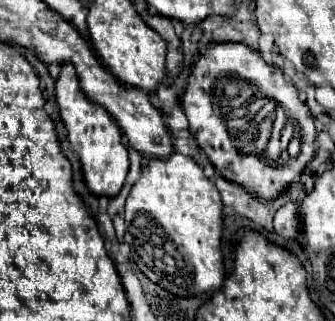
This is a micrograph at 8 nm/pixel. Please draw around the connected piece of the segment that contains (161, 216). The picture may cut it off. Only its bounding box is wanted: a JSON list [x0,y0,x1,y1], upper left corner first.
[125,151,223,297]

